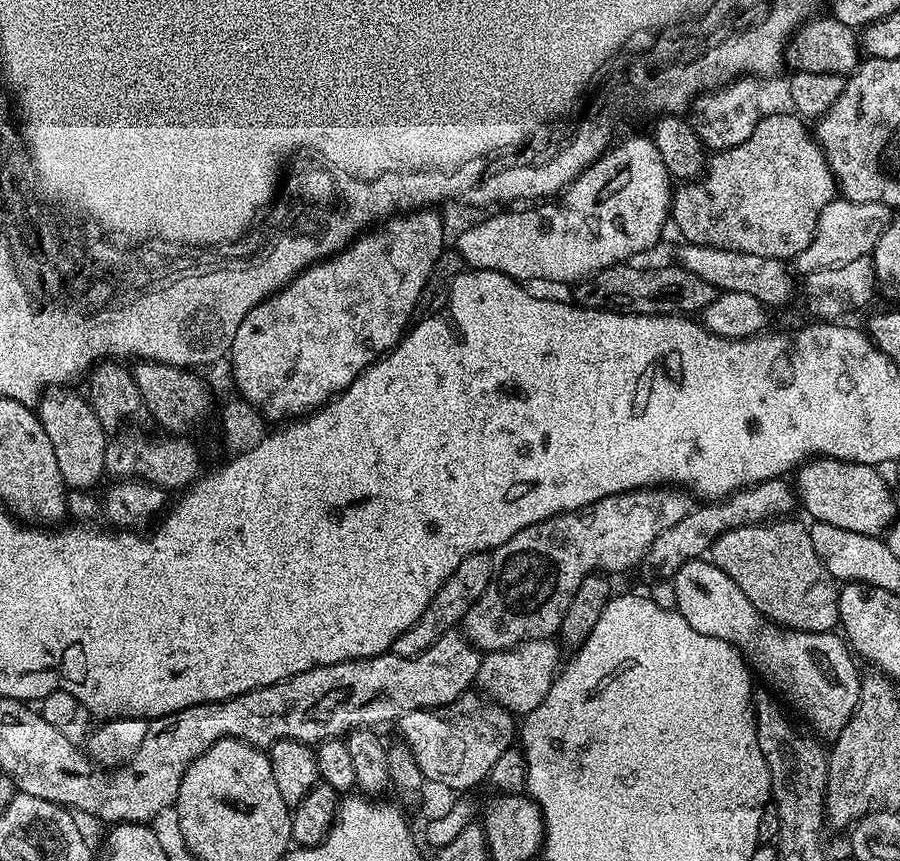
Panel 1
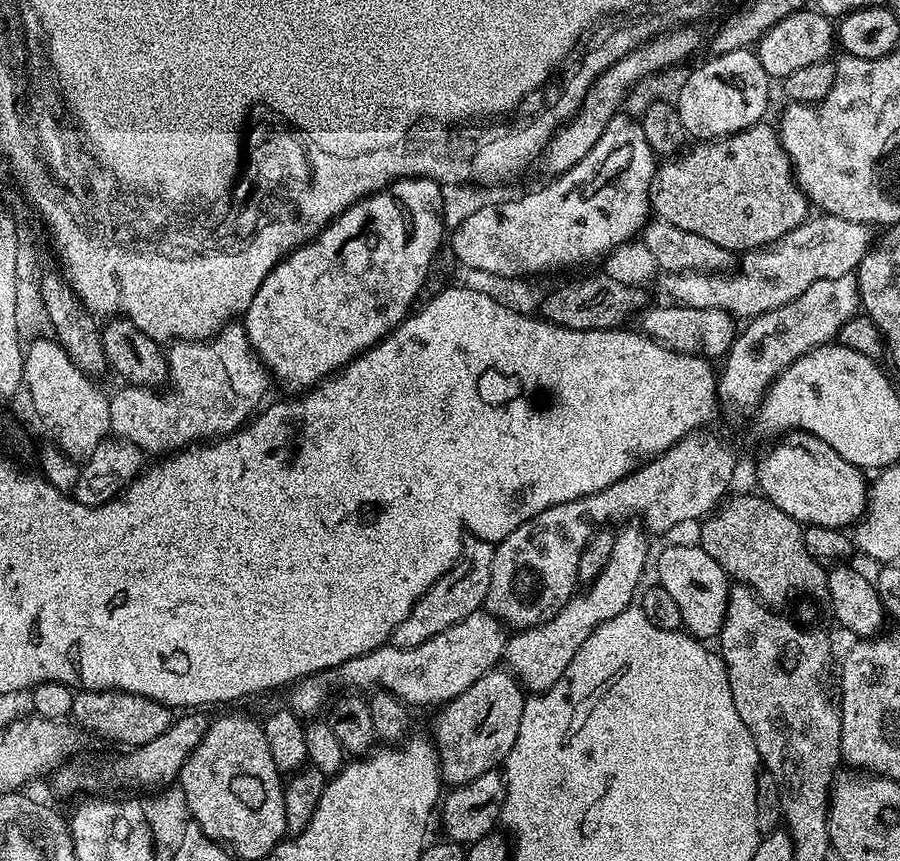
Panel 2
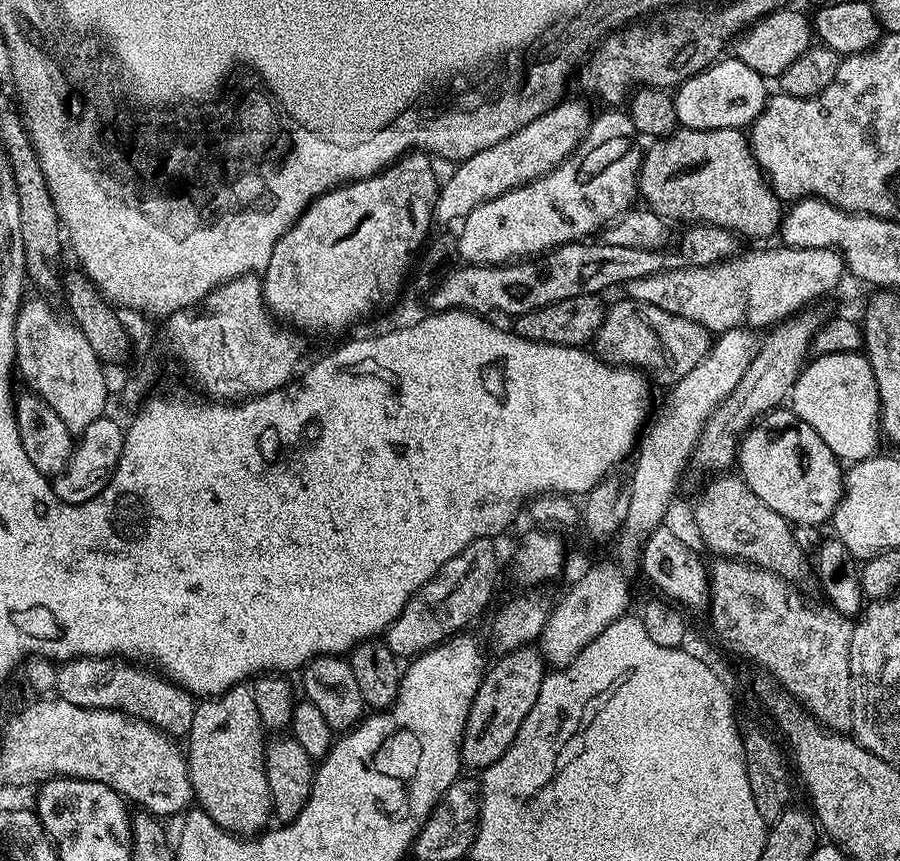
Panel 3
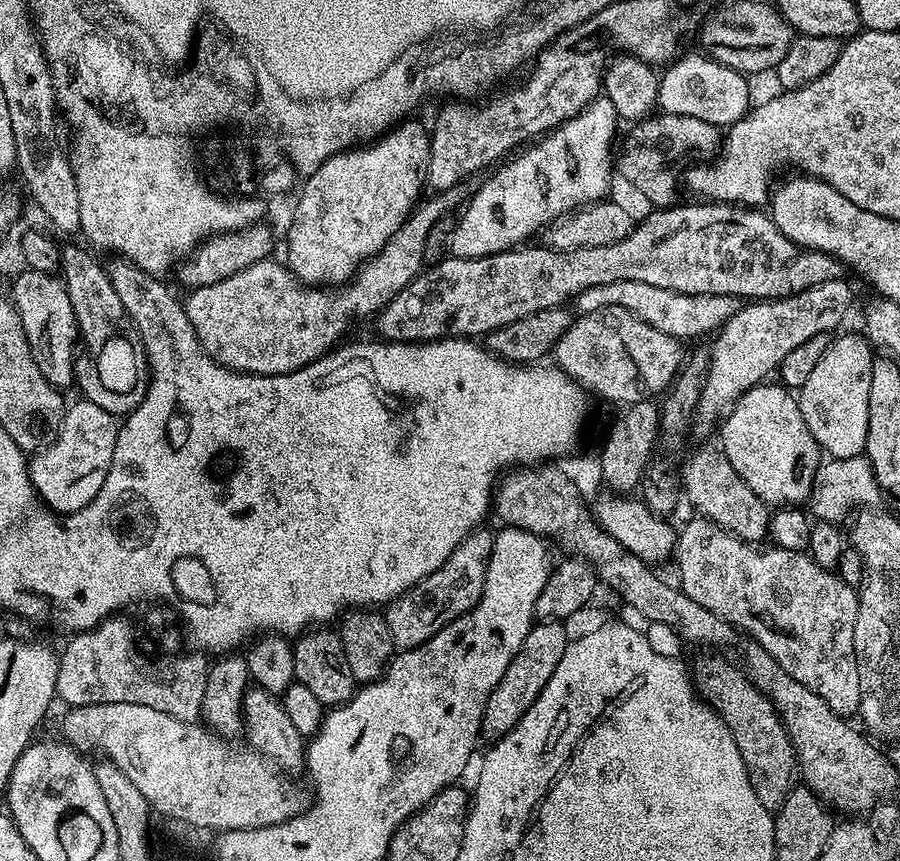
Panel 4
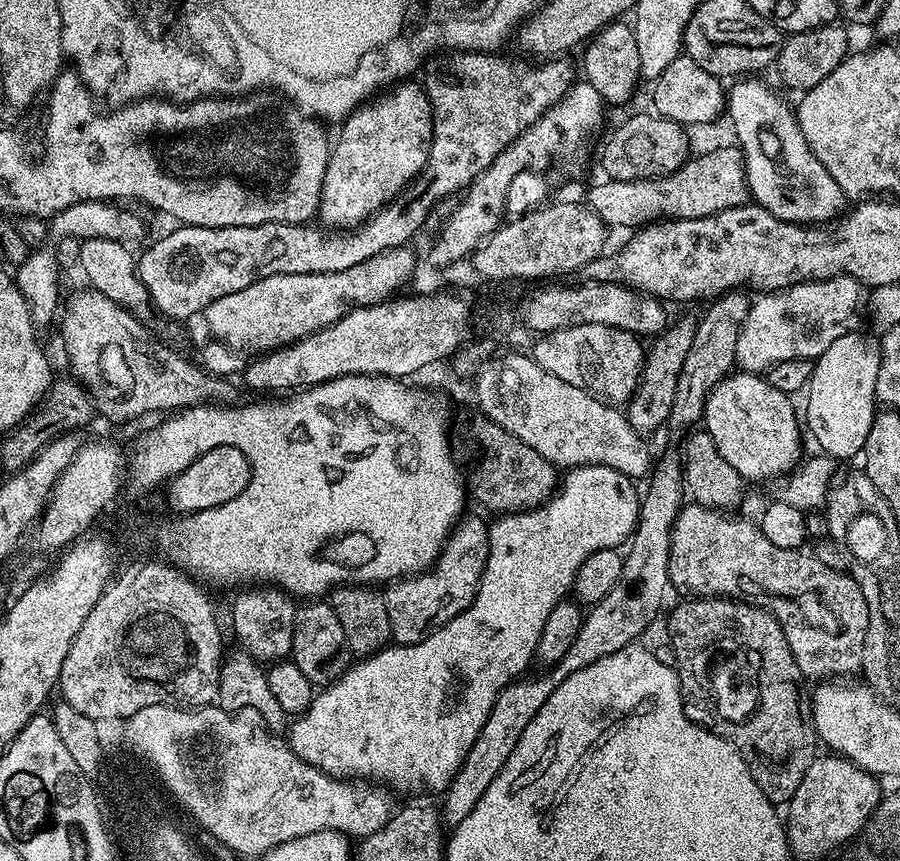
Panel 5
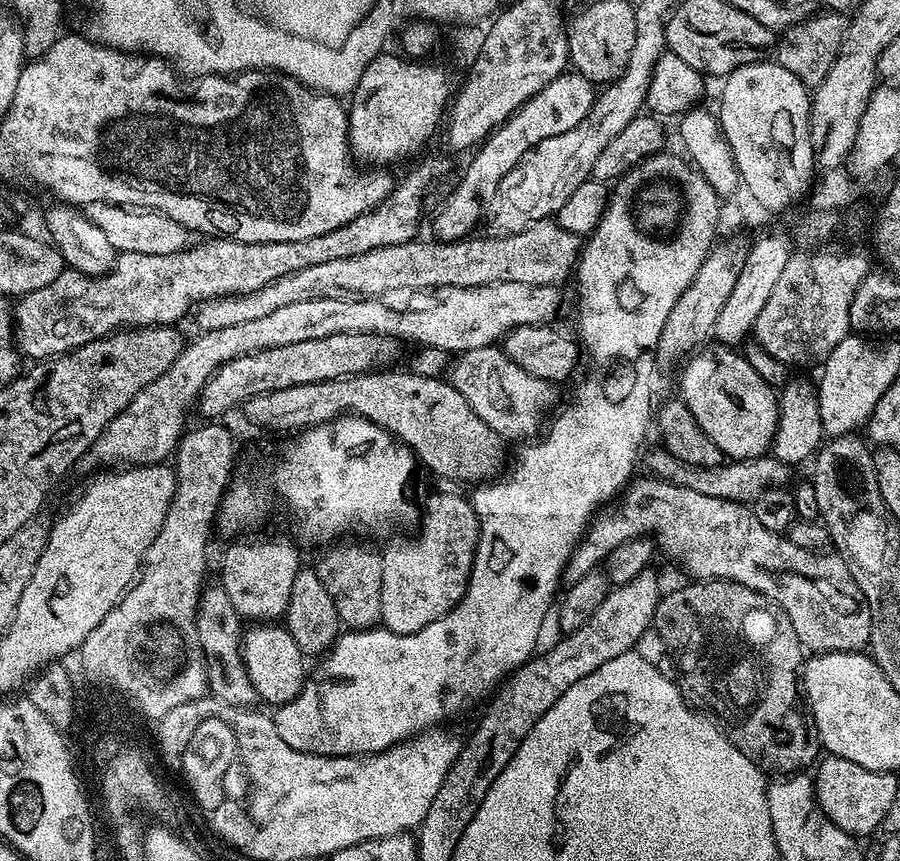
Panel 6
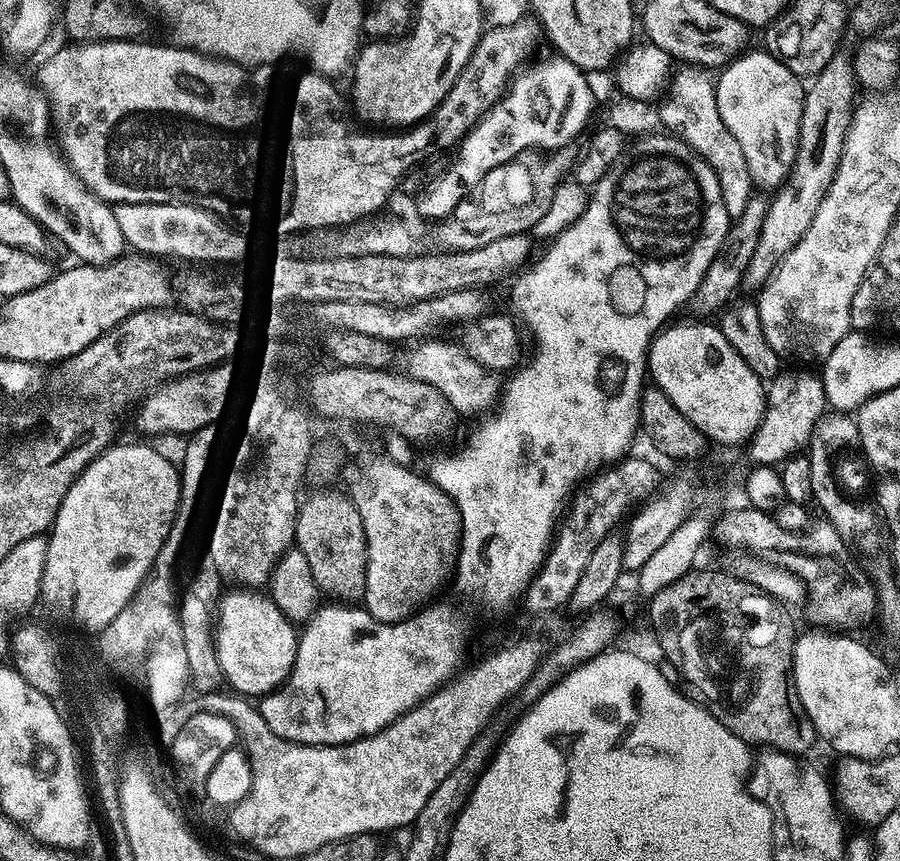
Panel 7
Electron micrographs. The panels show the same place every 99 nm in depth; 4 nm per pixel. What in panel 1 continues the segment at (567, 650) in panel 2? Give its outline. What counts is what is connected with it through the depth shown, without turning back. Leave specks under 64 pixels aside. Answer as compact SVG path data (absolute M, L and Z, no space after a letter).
M555 639L525 640L523 644L502 652L489 652L481 659L476 675L479 691L495 704L501 704L507 712L527 714L546 698L561 667L561 649Z

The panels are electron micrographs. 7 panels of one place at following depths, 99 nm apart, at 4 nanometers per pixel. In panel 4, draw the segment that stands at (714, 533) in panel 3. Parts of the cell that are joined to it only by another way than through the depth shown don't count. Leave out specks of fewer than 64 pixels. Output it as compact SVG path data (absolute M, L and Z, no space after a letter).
M719 447L700 448L688 460L688 465L682 472L682 492L688 500L697 508L699 515L711 524L716 525L722 532L729 532L740 540L760 542L767 537L768 521L770 519L769 505L765 504L754 490L730 466L726 454Z

